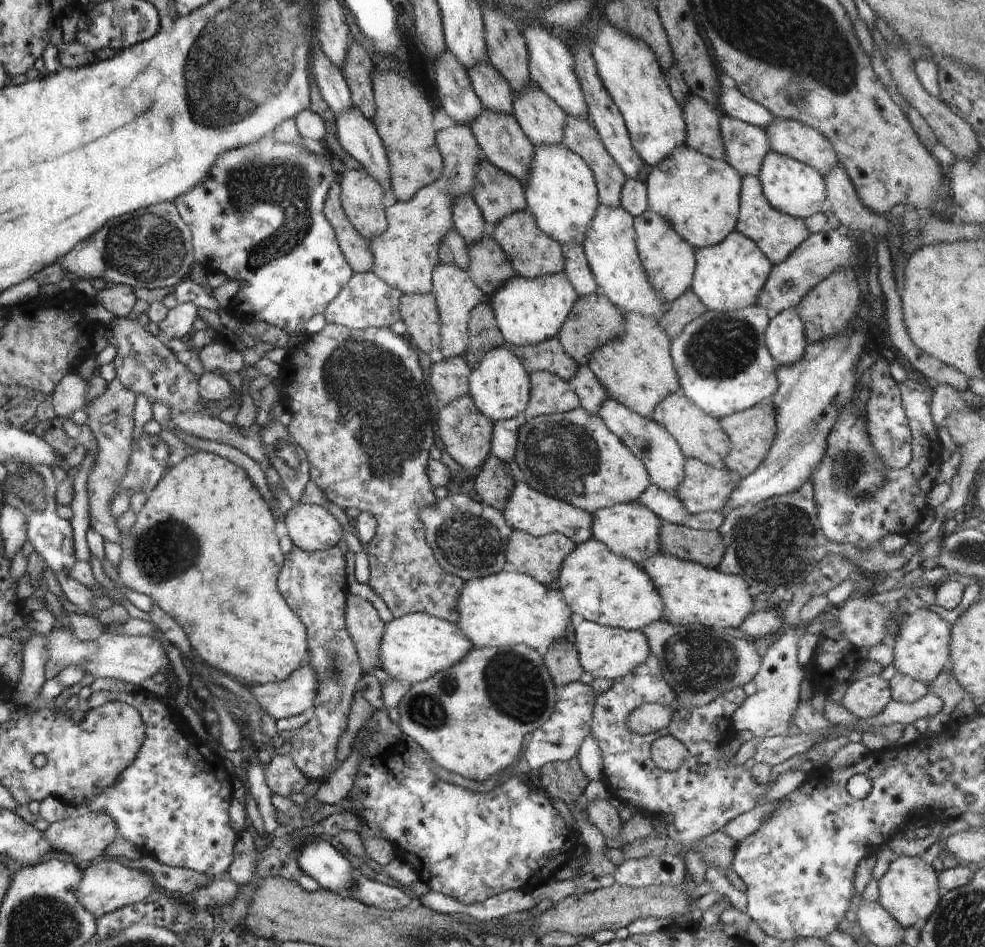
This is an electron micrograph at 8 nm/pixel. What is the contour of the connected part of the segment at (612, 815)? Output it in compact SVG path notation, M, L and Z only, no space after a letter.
M598 799L588 802L586 807L588 820L596 827L608 840L616 840L620 836L623 822L618 817L618 811L607 799Z

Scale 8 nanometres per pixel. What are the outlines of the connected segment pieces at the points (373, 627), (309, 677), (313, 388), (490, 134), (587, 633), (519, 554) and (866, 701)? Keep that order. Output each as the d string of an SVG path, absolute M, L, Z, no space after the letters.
M347 593L345 627L352 637L363 674L380 667L380 640L384 622L376 608L360 595Z
M306 663L282 682L246 687L267 718L290 718L314 707L314 698L318 694L318 672Z
M326 323L326 326L318 334L309 335L307 332L303 332L303 335L300 336L300 342L296 346L287 347L286 360L279 364L280 368L282 368L280 375L282 377L282 398L288 400L287 408L292 415L292 420L290 420L286 430L294 438L294 442L306 453L309 462L310 480L318 485L318 488L328 496L330 502L334 502L334 504L343 506L346 509L348 507L358 508L358 510L369 512L374 518L377 518L377 534L370 540L366 550L370 570L369 581L366 584L384 600L386 606L392 612L393 618L400 618L400 616L410 612L422 612L447 620L452 624L458 624L458 594L460 594L465 580L444 572L438 566L438 562L434 558L434 552L426 542L424 524L418 520L418 512L422 508L434 506L438 499L434 496L434 487L430 484L428 472L426 472L428 462L431 460L429 452L431 447L436 445L437 437L434 435L435 416L431 411L430 403L428 403L428 390L426 390L426 382L424 382L424 372L420 367L418 355L416 355L413 345L407 335L397 335L389 328L370 327L360 330Z
M482 108L478 118L474 118L469 127L472 134L474 134L474 138L476 138L478 146L481 148L484 158L488 162L492 162L494 166L497 166L506 174L510 174L512 178L516 178L522 185L528 182L530 166L532 166L532 158L534 158L536 147L530 138L524 134L513 114L492 112L488 108Z
M578 619L574 632L574 644L576 652L578 652L580 666L584 672L592 674L594 679L618 680L622 676L634 672L650 656L650 644L641 630L605 627L589 620Z
M513 529L506 549L507 566L548 585L558 580L562 562L574 548L572 540L560 533L535 537Z
M870 675L851 682L841 704L856 718L864 719L878 716L890 701L889 681L880 675Z

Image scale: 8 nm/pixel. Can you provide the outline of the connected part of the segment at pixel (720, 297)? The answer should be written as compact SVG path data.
M734 230L714 246L695 250L695 273L691 289L708 310L742 310L756 303L758 292L764 288L773 264L753 240Z

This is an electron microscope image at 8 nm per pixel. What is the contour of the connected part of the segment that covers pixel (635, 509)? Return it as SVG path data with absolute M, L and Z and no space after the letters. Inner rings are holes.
M640 501L618 503L592 512L592 539L602 542L610 552L630 558L643 567L646 560L660 553L660 526L662 520Z

